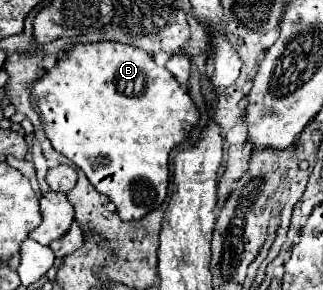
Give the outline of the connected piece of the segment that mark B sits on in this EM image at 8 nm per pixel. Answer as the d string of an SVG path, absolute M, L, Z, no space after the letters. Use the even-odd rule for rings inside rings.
M119 42L75 44L67 58L33 84L31 98L51 146L85 172L95 190L117 206L125 222L141 220L163 204L169 186L169 154L199 122L197 106L171 72L157 66L147 52Z

